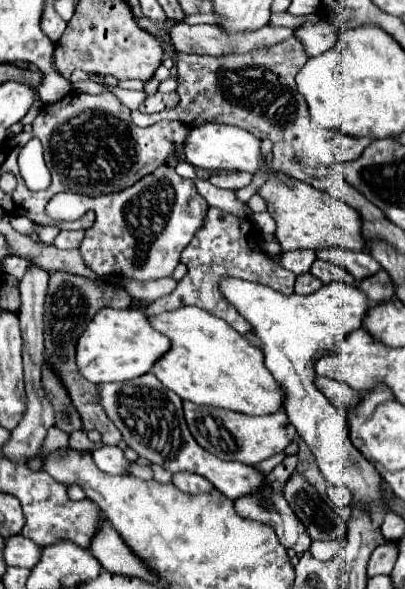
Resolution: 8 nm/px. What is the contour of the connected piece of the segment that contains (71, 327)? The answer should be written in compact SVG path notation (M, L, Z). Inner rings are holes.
M68 272L50 274L50 286L48 286L46 306L44 306L44 326L46 326L44 358L58 370L62 382L66 382L66 388L70 390L70 398L82 416L82 424L84 424L82 428L98 430L102 434L102 444L106 444L106 446L118 446L118 442L122 440L122 434L110 422L110 418L106 418L106 412L102 410L102 406L98 406L98 402L94 402L94 390L98 390L98 388L96 388L96 384L90 384L86 378L82 378L82 374L78 372L76 360L74 360L74 350L76 350L76 340L80 338L82 330L86 328L86 322L90 322L90 318L100 308L106 308L106 306L128 308L130 304L132 304L132 298L122 288L118 288L110 282L104 282L104 280L92 282L84 276L74 276Z

